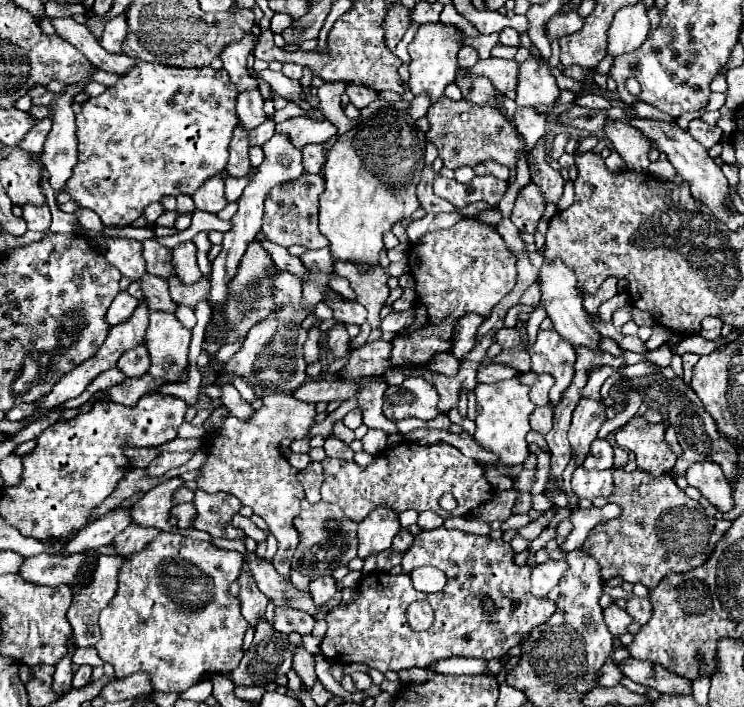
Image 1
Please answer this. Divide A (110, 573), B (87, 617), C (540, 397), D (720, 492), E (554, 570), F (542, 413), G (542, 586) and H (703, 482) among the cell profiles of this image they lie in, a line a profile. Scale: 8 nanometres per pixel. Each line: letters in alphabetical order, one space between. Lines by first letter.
A B
C
D H
E G
F

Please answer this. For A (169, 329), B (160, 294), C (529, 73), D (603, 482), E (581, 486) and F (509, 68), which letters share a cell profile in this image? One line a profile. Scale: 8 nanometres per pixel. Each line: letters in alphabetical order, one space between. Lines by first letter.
A
B
C
D E
F

